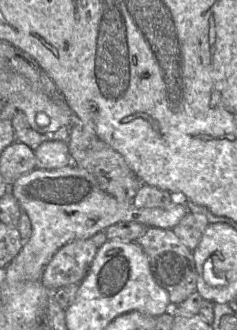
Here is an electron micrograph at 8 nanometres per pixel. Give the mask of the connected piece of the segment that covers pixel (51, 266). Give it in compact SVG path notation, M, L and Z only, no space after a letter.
M91 238L78 239L63 245L46 265L41 276L42 284L50 291L70 284L80 284L97 250Z

